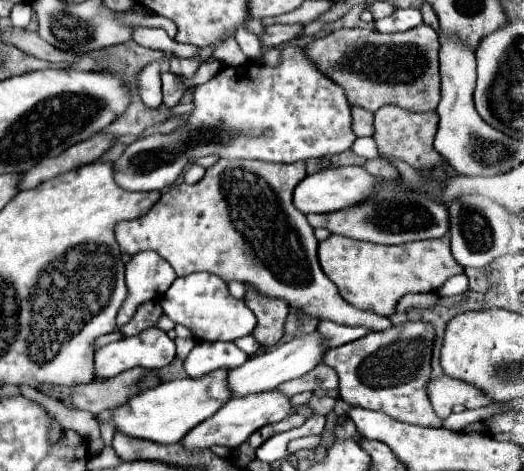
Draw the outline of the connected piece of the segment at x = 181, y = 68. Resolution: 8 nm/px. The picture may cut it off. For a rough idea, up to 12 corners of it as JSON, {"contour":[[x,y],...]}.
{"contour":[[212,47],[192,59],[172,57],[170,71],[192,79],[204,59],[212,57]]}

